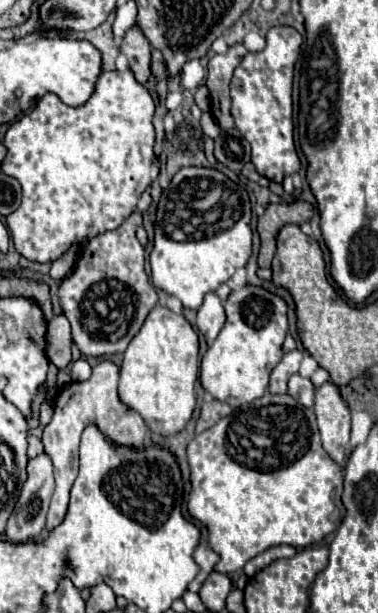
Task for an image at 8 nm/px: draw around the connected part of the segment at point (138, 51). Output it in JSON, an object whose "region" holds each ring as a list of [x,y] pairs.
{"region":[[[133,26],[133,28],[125,34],[125,38],[123,38],[119,50],[121,50],[121,54],[127,56],[129,68],[131,68],[131,72],[135,74],[137,82],[139,82],[139,84],[145,84],[145,82],[149,80],[149,74],[151,74],[151,72],[149,72],[151,46],[149,46],[149,40],[143,36],[143,32],[141,32],[137,26]]]}

